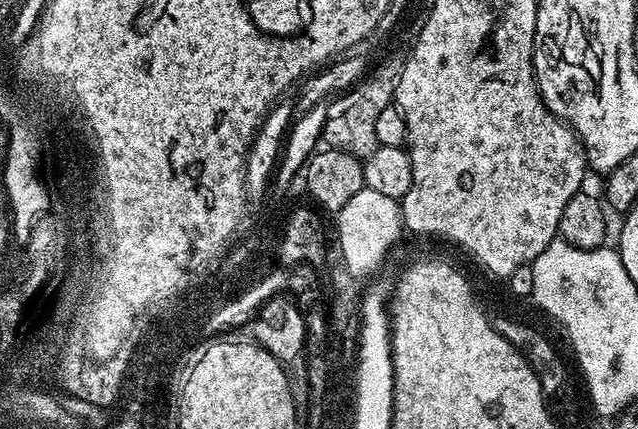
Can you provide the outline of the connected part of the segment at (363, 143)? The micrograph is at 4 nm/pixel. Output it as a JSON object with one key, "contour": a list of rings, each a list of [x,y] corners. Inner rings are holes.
{"contour":[[[399,57],[397,59],[388,58],[385,62],[378,63],[369,72],[368,78],[362,79],[353,90],[348,90],[341,98],[327,103],[322,137],[323,145],[327,149],[346,152],[350,156],[363,160],[369,158],[381,146],[374,123],[378,121],[378,115],[387,106],[393,105],[396,85],[400,79],[401,65]]]}

